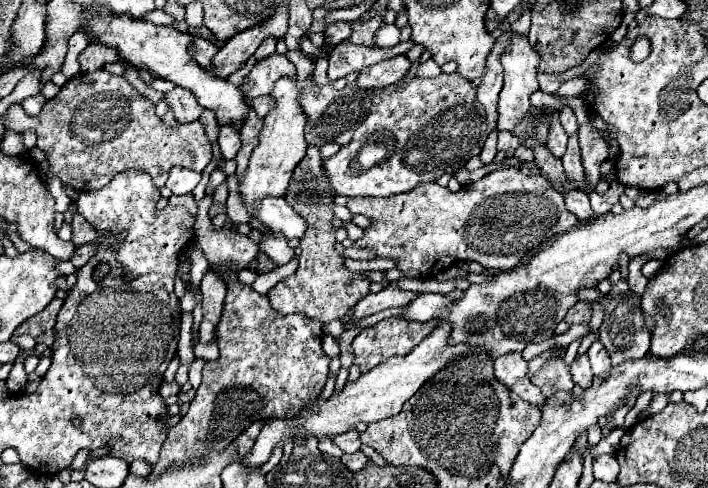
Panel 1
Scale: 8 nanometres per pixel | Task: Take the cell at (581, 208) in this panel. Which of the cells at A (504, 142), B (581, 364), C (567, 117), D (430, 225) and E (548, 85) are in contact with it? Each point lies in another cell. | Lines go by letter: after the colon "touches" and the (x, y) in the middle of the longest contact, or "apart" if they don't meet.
A: apart
B: apart
C: apart
D: touches (568, 209)
E: apart

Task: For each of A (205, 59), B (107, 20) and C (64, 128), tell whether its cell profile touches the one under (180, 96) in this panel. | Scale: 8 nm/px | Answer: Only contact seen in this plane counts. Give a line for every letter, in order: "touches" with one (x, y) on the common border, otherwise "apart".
A: apart
B: touches (192, 93)
C: touches (188, 122)

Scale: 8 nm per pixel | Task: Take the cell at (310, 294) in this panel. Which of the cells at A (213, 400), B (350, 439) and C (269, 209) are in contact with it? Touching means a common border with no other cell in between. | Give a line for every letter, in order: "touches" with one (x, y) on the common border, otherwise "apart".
A: touches (291, 313)
B: apart
C: touches (299, 214)

